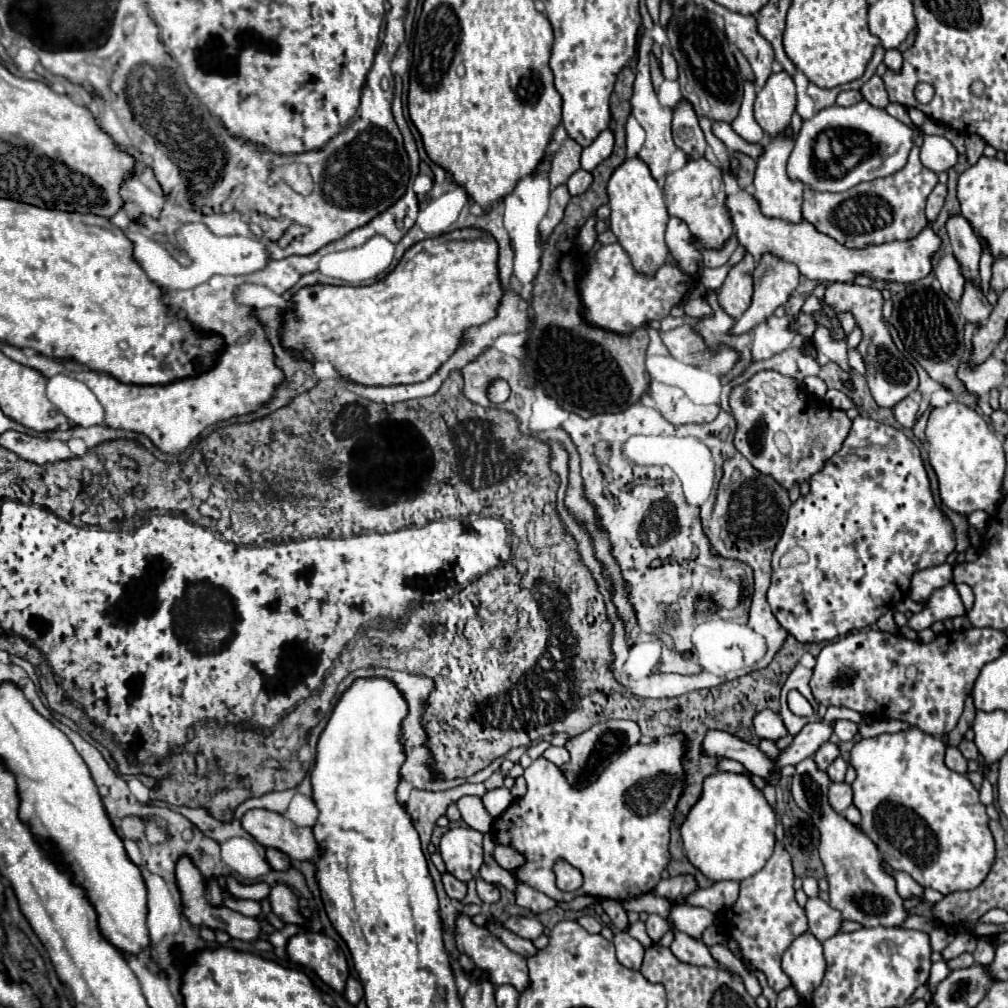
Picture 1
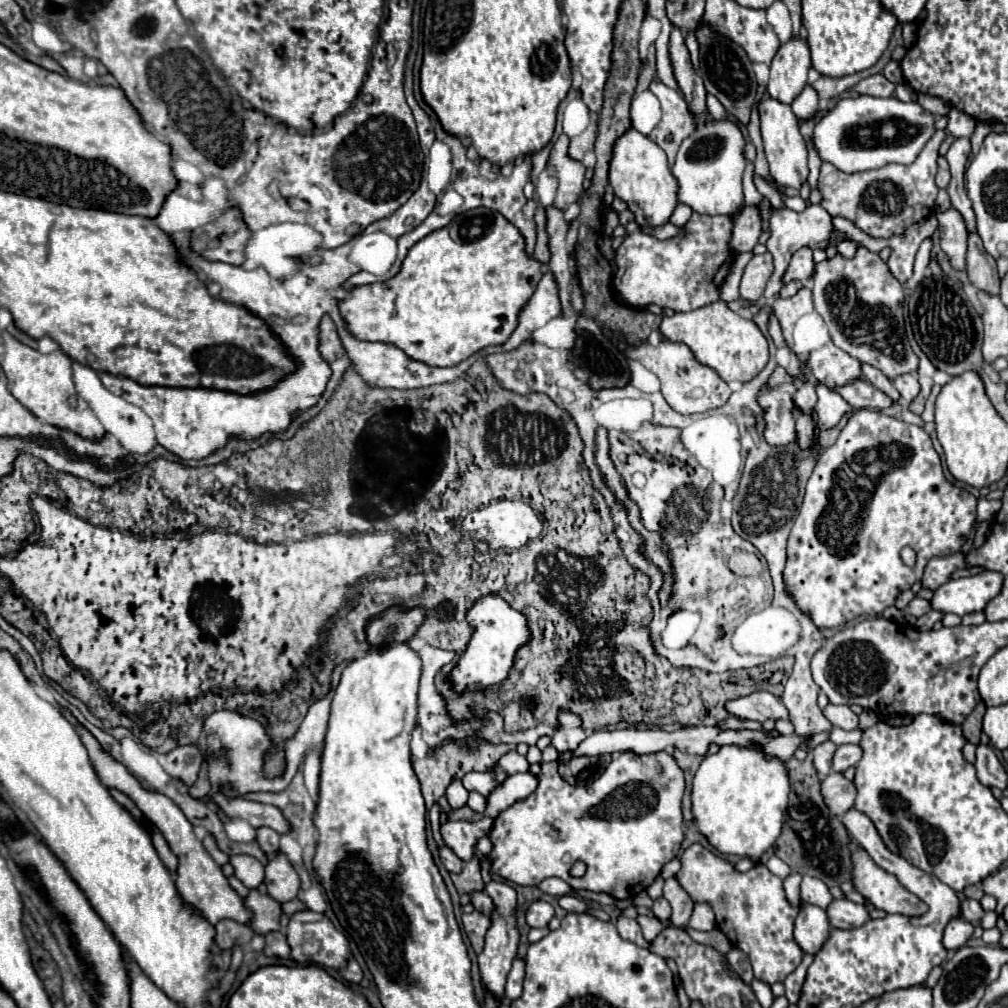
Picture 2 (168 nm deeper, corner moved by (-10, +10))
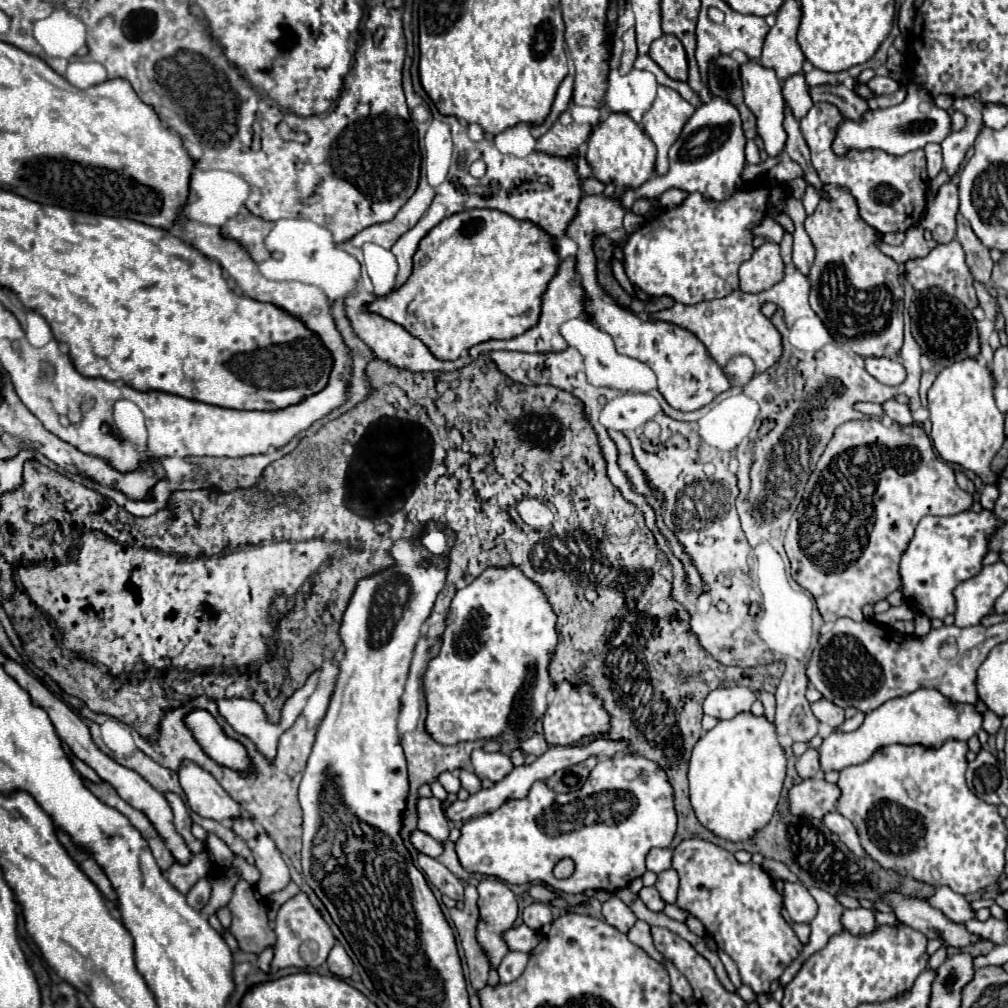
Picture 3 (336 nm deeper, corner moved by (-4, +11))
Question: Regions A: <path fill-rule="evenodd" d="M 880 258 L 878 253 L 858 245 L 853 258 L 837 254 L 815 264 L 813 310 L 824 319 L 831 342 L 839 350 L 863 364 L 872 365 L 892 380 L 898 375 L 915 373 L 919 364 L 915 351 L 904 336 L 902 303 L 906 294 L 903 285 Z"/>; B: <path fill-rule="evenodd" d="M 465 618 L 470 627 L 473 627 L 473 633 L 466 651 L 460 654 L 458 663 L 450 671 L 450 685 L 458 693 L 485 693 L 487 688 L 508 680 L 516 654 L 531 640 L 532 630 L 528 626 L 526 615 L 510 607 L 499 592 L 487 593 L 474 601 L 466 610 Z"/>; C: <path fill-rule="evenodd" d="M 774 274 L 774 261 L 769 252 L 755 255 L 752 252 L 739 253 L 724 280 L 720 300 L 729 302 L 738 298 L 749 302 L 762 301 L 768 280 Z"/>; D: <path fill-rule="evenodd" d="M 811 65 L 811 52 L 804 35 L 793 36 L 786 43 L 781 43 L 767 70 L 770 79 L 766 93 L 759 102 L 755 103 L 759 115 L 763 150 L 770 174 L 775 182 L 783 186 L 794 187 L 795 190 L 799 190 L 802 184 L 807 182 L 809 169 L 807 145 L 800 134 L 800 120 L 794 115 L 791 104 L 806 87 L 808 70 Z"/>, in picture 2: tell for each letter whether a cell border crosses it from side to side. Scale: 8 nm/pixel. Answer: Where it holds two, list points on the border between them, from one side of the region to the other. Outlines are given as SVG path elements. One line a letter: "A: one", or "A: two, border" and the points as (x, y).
A: one
B: one
C: two, border (754, 254), (742, 271), (738, 285), (738, 294), (740, 296)
D: two, border (766, 93), (782, 102), (790, 104)

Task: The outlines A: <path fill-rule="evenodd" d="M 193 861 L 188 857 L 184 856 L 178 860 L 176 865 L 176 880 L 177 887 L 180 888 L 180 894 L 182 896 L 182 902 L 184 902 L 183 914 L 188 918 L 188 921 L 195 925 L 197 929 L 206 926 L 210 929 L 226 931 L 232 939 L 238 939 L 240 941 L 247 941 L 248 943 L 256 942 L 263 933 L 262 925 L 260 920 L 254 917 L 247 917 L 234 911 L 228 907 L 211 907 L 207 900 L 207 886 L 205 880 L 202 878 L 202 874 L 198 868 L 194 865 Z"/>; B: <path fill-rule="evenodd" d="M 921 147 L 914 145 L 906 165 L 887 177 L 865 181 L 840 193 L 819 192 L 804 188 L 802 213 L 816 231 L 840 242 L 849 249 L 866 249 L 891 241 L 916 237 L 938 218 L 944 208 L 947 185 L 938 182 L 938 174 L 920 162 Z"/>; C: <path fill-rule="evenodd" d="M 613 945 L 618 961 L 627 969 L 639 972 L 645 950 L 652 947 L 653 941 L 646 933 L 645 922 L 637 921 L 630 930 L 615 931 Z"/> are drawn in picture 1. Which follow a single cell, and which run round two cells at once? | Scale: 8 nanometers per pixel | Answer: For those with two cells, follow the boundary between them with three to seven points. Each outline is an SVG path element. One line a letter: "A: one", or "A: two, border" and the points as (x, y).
A: one
B: two, border (938, 182), (927, 196), (924, 205), (924, 216), (928, 221)
C: two, border (628, 930), (636, 940), (645, 949)

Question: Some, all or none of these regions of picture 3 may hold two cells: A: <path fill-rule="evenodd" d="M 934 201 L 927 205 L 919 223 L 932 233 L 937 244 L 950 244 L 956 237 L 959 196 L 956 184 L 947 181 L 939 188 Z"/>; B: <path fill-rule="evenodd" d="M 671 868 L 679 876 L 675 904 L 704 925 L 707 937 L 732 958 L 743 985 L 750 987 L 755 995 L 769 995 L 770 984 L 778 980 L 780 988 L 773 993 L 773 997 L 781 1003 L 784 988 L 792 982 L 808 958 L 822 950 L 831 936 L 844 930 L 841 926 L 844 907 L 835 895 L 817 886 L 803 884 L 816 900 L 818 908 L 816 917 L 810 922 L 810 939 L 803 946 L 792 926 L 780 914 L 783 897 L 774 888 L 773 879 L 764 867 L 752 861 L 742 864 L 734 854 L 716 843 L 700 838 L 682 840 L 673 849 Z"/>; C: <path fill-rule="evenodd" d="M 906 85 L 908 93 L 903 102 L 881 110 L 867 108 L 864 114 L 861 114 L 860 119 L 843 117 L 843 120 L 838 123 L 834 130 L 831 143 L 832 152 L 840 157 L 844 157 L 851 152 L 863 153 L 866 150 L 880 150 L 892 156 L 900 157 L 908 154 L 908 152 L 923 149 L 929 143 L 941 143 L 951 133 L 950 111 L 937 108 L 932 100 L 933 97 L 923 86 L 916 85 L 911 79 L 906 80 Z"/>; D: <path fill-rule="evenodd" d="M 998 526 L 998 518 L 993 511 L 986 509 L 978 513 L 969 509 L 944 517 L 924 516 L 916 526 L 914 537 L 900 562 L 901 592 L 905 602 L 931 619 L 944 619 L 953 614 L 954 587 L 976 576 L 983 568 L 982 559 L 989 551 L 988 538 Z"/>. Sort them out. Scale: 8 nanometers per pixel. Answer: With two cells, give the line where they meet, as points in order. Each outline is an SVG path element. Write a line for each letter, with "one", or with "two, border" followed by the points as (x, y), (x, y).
A: one
B: two, border (803, 946), (783, 970), (778, 980)
C: one
D: one

